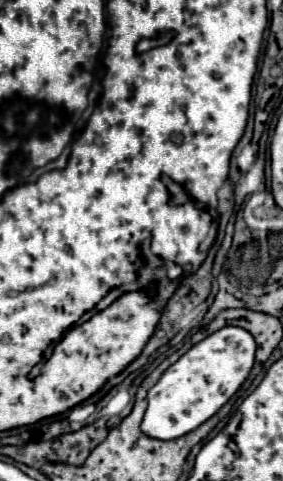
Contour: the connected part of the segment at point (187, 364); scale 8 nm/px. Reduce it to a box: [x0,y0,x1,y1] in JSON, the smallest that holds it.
[141,326,255,440]

